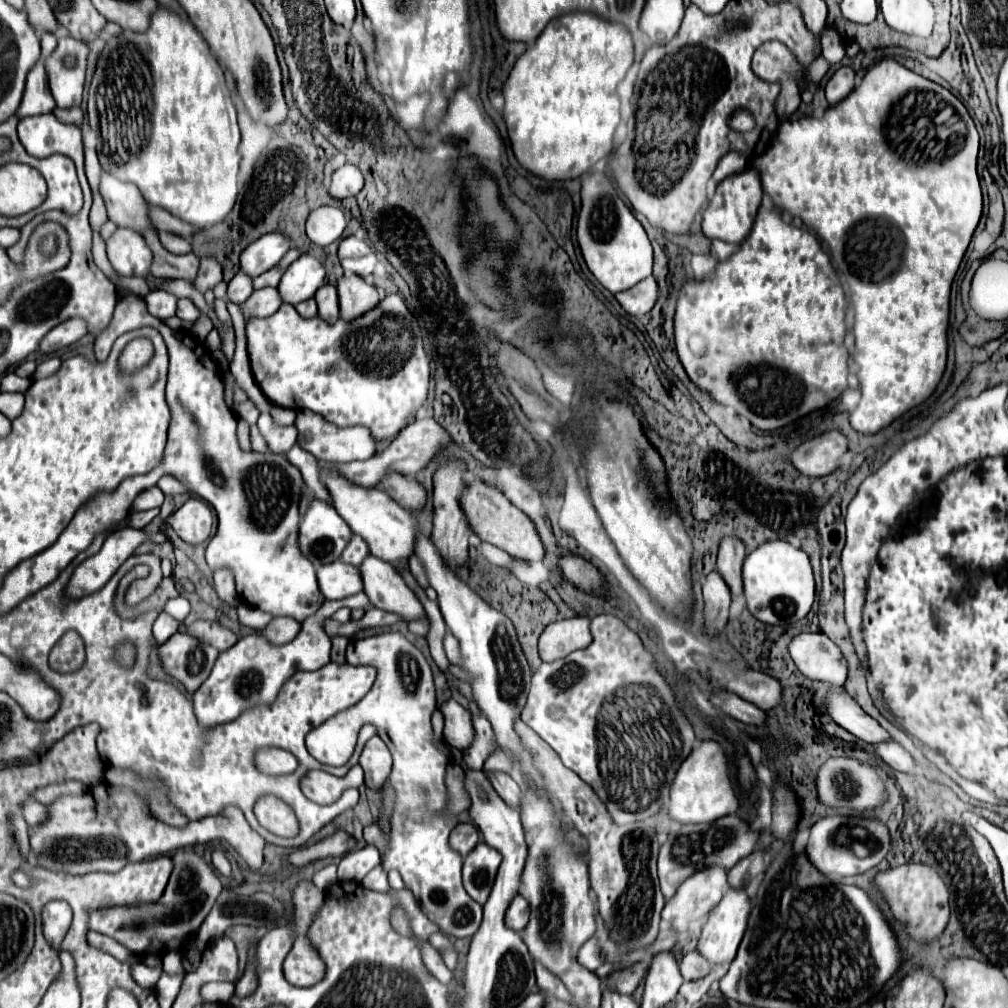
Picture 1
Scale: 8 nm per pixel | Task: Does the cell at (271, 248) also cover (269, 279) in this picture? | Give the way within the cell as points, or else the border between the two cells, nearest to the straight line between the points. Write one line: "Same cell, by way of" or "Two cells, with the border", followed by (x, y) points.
Two cells, with the border (253, 280), (262, 275), (262, 273), (269, 271), (272, 267), (275, 267), (291, 248)

